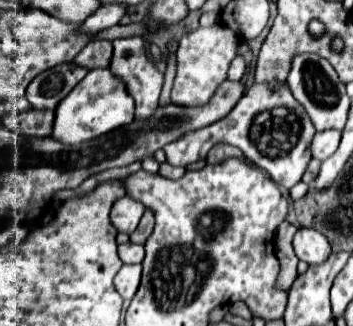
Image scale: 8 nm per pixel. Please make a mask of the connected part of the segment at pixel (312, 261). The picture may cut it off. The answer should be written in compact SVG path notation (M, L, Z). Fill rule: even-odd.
M300 227L296 231L296 235L294 235L292 245L294 245L296 257L306 261L308 265L320 265L332 253L332 247L330 247L328 239L320 231L316 231L316 229Z

